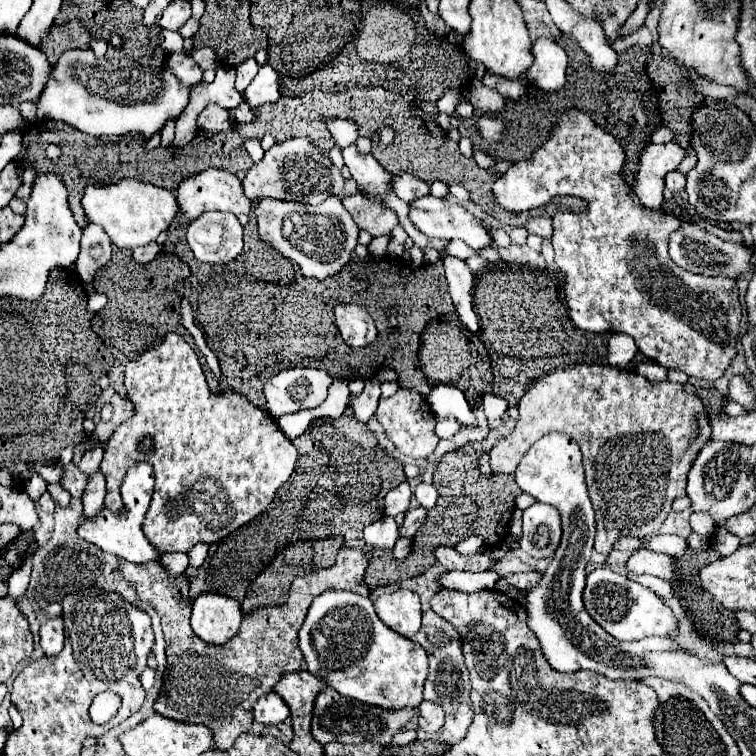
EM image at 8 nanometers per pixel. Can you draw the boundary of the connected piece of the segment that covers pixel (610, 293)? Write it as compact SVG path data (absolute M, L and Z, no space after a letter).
M570 108L566 112L556 112L554 120L552 120L552 128L550 128L550 136L548 140L526 160L520 160L518 166L510 166L508 172L498 178L492 186L494 198L498 200L498 204L502 204L506 210L510 212L522 212L522 206L538 206L538 198L554 198L556 194L572 194L572 196L580 196L582 200L586 200L586 210L582 214L572 214L572 212L564 212L564 214L554 214L552 224L554 224L554 234L552 234L552 246L554 246L554 260L558 264L558 268L566 274L566 284L564 284L564 294L566 294L566 306L568 306L568 314L572 318L572 322L586 330L586 332L622 332L628 334L636 340L638 350L652 362L656 362L658 366L664 366L666 370L682 370L688 376L694 378L702 378L708 382L714 382L716 378L720 378L724 374L724 370L728 368L728 364L734 360L736 354L736 336L740 330L740 318L742 318L742 308L740 308L740 300L738 300L738 286L736 280L732 278L724 278L724 276L716 276L716 278L706 278L706 276L696 276L690 274L682 268L678 268L670 256L668 256L668 234L674 232L682 220L676 218L670 212L654 212L648 210L640 204L638 196L634 196L634 190L622 180L622 166L624 166L624 150L622 146L616 142L616 138L608 132L604 132L604 128L596 126L596 122L590 118L590 114Z

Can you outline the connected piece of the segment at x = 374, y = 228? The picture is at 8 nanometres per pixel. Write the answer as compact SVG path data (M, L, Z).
M360 192L354 196L344 196L344 206L352 214L358 228L370 232L372 236L390 234L398 224L398 216L386 208L384 204L374 204L374 200L366 200Z

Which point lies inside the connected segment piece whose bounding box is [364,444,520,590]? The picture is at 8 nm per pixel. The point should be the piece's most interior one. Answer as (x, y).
(468, 503)

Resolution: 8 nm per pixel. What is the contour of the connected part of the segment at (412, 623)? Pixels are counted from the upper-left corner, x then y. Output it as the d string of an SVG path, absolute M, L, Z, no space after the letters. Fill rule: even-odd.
M398 590L392 594L382 594L374 606L378 618L404 638L412 638L420 630L420 600L414 592Z

